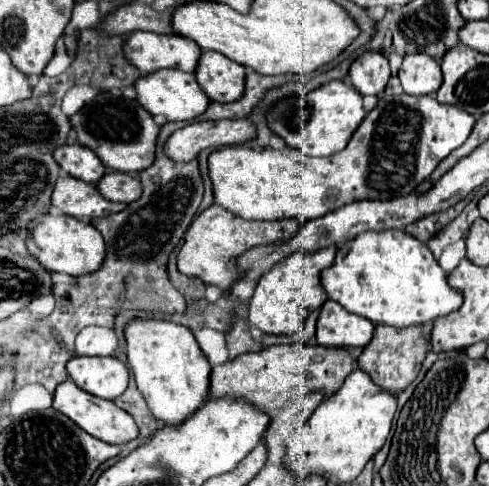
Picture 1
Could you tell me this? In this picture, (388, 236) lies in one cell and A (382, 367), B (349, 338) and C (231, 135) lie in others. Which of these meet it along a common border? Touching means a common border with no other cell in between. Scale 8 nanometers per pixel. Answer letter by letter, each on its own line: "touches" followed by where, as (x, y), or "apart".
A: touches (398, 327)
B: touches (350, 311)
C: apart

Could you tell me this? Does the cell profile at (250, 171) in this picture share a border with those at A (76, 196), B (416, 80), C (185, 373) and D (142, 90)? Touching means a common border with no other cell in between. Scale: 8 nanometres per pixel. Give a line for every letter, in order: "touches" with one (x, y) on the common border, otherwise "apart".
A: apart
B: touches (417, 95)
C: apart
D: apart

